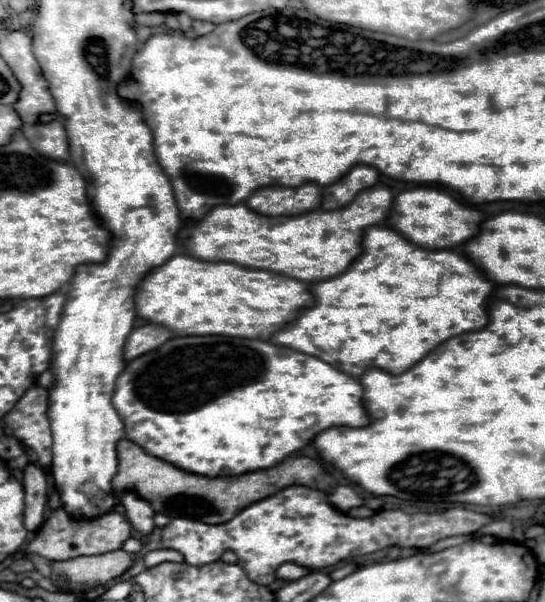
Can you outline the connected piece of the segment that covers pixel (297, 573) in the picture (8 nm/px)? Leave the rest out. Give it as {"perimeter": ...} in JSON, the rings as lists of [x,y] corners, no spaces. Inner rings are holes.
{"perimeter":[[[282,563],[282,565],[276,569],[276,577],[278,577],[278,579],[284,579],[284,581],[300,579],[300,577],[304,577],[306,573],[310,573],[310,571],[304,569],[304,567],[300,567],[300,565],[294,565],[294,563]]]}

